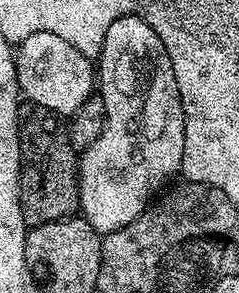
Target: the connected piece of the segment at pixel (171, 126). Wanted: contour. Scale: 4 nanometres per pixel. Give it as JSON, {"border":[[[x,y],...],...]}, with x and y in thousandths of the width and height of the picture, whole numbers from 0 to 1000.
{"border":[[[510,55],[490,61],[490,75],[473,75],[473,89],[456,89],[456,102],[439,102],[439,143],[423,157],[423,184],[406,195],[406,324],[427,334],[439,362],[439,430],[406,474],[368,505],[343,509],[339,529],[322,546],[331,563],[331,724],[343,747],[364,751],[372,771],[389,771],[397,792],[444,799],[473,785],[506,785],[506,771],[552,765],[619,710],[640,676],[661,672],[720,625],[715,597],[728,587],[736,597],[766,567],[774,389],[757,362],[757,321],[741,307],[741,266],[724,253],[724,225],[707,212],[707,184],[674,143],[674,130],[657,130],[649,106],[590,61]]]}

